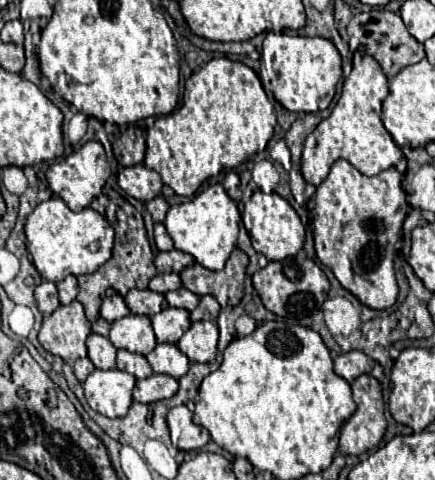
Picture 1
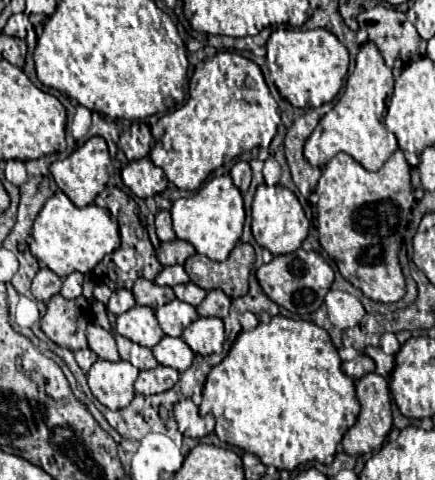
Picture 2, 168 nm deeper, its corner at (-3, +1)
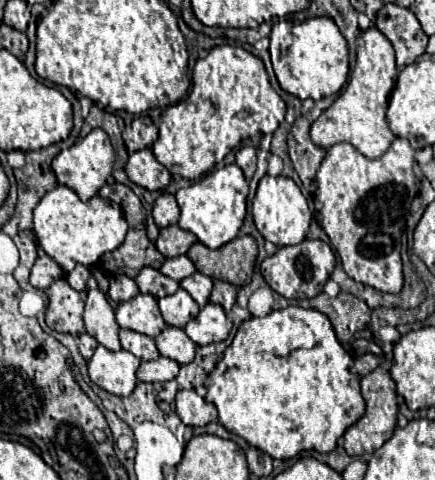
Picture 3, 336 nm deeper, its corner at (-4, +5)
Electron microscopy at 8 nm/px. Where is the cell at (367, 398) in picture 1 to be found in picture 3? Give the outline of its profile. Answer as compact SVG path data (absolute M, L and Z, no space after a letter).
M385 366L375 368L369 376L361 378L361 392L363 398L367 402L367 410L365 414L351 426L347 428L343 440L345 440L345 452L349 456L363 456L363 454L373 454L377 448L381 448L381 444L385 444L395 426L397 426L397 394L395 394L395 382L389 376Z

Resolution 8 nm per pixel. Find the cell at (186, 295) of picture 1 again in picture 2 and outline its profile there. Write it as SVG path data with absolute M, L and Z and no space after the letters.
M188 282L188 284L176 286L176 288L174 288L174 294L176 294L178 300L182 300L182 302L186 302L186 304L190 304L190 306L198 306L198 304L204 300L206 290L202 290L202 288L198 288L196 284Z

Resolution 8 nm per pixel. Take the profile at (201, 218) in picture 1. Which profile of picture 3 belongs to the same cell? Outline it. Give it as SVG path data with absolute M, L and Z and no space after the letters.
M227 164L223 168L215 168L209 174L205 174L195 184L177 190L177 202L181 208L179 226L193 232L199 242L203 242L207 248L221 248L229 240L233 240L245 218L245 202L247 202L249 184L237 164Z

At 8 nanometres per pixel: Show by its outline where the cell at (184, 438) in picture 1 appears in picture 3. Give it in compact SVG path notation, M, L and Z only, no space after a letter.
M179 390L175 402L177 414L187 426L207 426L209 422L217 422L217 408L205 402L195 390Z

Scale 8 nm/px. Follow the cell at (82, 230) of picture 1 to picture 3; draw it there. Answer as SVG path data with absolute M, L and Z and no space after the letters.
M55 186L49 190L33 210L33 230L43 250L65 270L71 270L71 260L83 266L93 266L105 254L123 244L127 234L127 220L121 208L113 206L111 200L93 196L81 202L69 186Z

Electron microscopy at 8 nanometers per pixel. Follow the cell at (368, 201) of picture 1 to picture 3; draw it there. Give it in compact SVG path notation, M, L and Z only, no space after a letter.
M395 138L389 150L375 160L365 158L351 144L335 144L317 170L317 200L323 204L319 224L337 248L345 272L355 282L391 294L403 288L399 240L417 194L413 154L405 138Z

